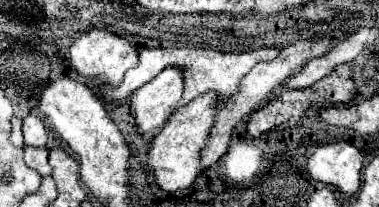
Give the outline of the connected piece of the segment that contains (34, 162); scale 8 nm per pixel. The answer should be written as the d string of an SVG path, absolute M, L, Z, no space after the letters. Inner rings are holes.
M26 146L24 148L24 162L30 168L38 170L42 178L50 176L50 172L52 172L50 166L48 166L48 150L46 148L30 148L30 146Z

